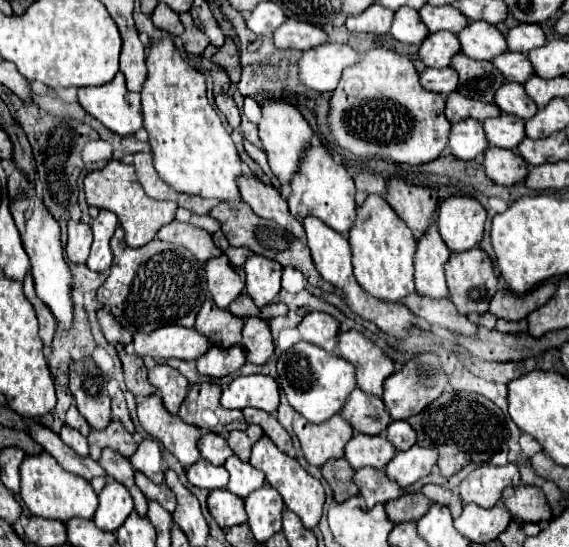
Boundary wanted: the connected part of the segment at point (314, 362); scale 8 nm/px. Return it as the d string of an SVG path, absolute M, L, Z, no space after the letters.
M298 342L278 358L278 384L296 412L308 422L320 424L342 410L350 392L356 388L356 368L342 356L326 352L316 344Z

